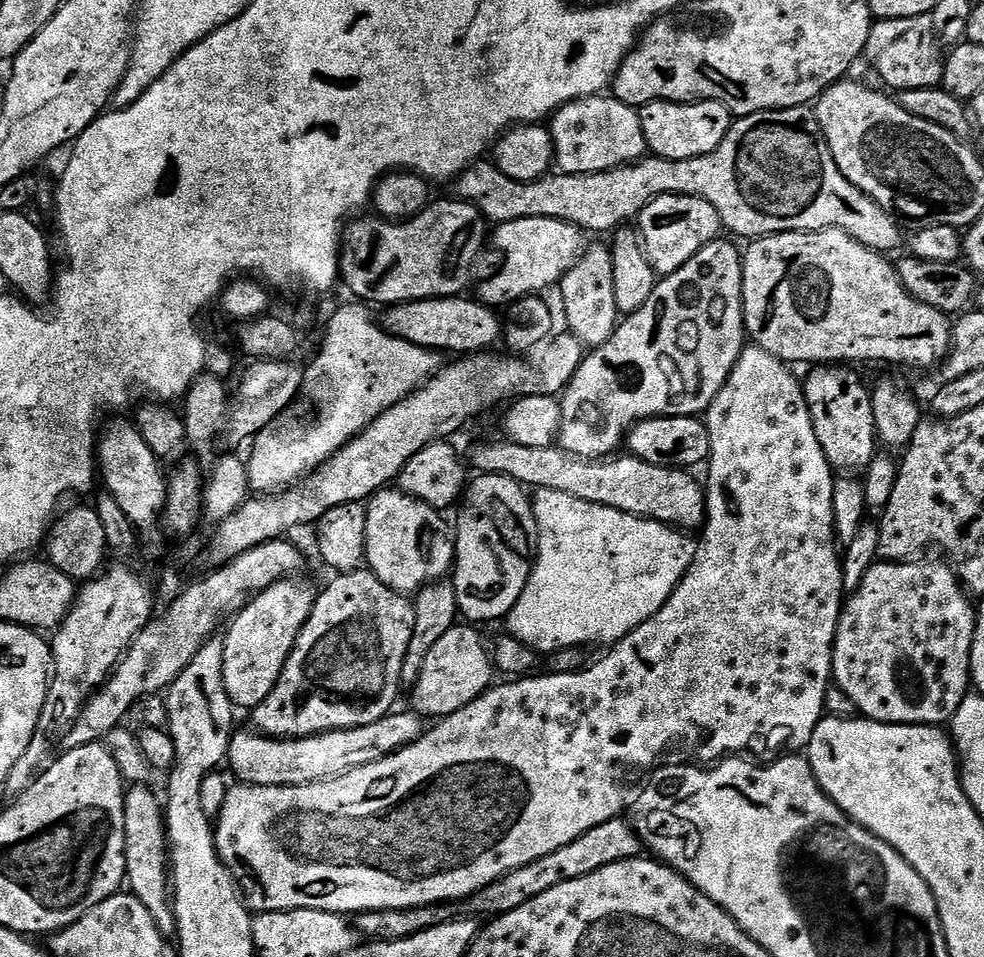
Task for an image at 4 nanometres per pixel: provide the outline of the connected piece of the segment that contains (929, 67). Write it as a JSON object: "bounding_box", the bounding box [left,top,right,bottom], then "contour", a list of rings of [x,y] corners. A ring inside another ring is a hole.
{"bounding_box":[866,15,945,92],"contour":[[[931,15],[911,16],[901,20],[882,20],[877,19],[870,30],[870,38],[866,55],[871,71],[876,72],[889,84],[890,87],[896,88],[900,92],[909,92],[910,90],[922,90],[923,88],[939,88],[944,79],[944,61],[945,57],[940,56],[942,45],[936,31]]]}

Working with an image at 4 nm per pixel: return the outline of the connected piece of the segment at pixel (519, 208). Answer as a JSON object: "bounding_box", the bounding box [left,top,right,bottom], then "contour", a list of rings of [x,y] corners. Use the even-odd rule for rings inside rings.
{"bounding_box":[454,106,901,254],"contour":[[[808,106],[779,108],[777,112],[752,112],[749,116],[733,119],[732,129],[726,134],[726,138],[722,138],[718,150],[698,158],[667,160],[648,154],[634,164],[618,166],[614,170],[598,174],[549,174],[534,182],[514,182],[506,178],[506,174],[502,174],[502,170],[498,170],[495,163],[484,163],[477,162],[460,173],[454,184],[455,195],[467,204],[474,205],[485,220],[496,226],[522,218],[554,218],[573,224],[588,234],[612,234],[621,226],[635,221],[640,211],[654,198],[666,195],[700,196],[710,202],[714,210],[718,210],[721,225],[727,231],[729,228],[733,237],[759,238],[772,236],[775,232],[817,232],[837,228],[850,234],[850,238],[862,242],[862,246],[873,248],[881,254],[892,254],[900,244],[901,225],[896,217],[882,210],[882,206],[878,206],[862,190],[855,188],[844,177],[842,170],[838,170],[830,154],[830,146],[816,120],[816,113]]]}

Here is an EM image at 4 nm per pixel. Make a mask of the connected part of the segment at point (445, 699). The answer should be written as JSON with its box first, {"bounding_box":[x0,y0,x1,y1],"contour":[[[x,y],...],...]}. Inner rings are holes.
{"bounding_box":[412,626,494,718],"contour":[[[457,626],[446,630],[442,638],[430,649],[430,654],[422,662],[420,675],[415,677],[412,688],[412,704],[421,717],[443,718],[462,710],[470,702],[484,695],[493,687],[494,656],[484,645],[477,629],[472,626]],[[476,631],[476,632],[475,632]]]}

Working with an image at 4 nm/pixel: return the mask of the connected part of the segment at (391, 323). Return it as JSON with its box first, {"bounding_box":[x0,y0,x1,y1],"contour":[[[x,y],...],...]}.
{"bounding_box":[382,295,502,354],"contour":[[[463,295],[447,296],[437,300],[415,300],[409,304],[393,304],[382,319],[384,331],[392,336],[400,336],[411,344],[417,344],[419,348],[430,348],[444,352],[460,352],[456,354],[480,354],[491,346],[495,340],[502,336],[502,320],[495,316],[493,309],[479,299],[464,300]]]}

